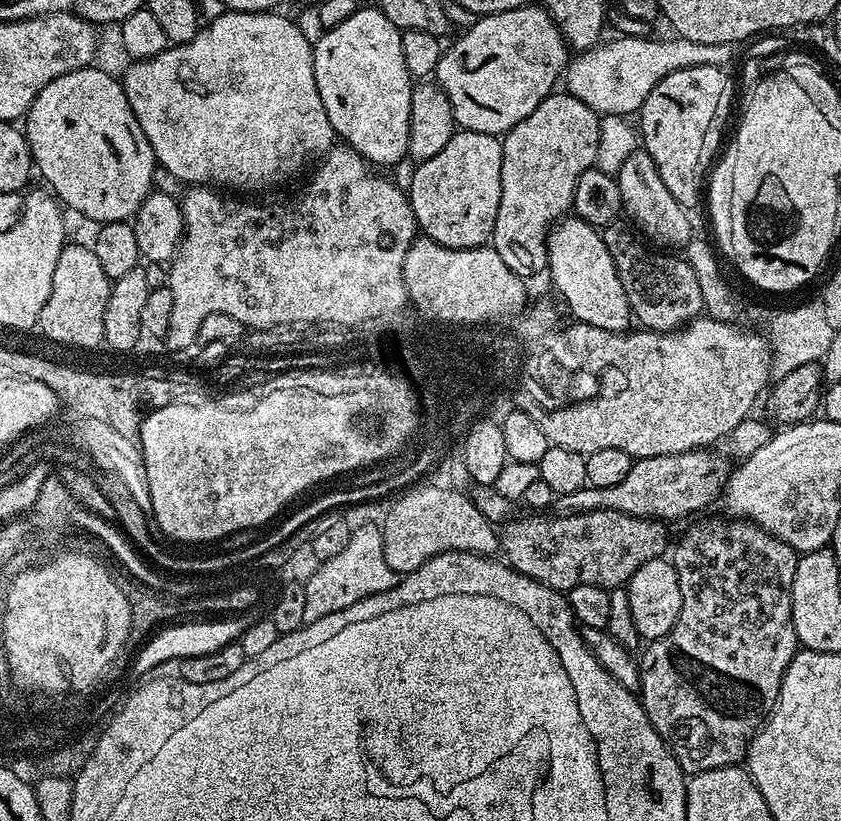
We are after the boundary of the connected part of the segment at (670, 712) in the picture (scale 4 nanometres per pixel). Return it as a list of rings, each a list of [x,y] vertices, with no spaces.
[[[723,519],[704,520],[701,524],[694,525],[677,542],[676,553],[671,553],[670,559],[678,574],[678,586],[682,586],[682,610],[678,614],[678,622],[672,627],[672,632],[660,640],[651,641],[643,649],[644,657],[641,655],[638,660],[640,666],[639,699],[644,705],[654,730],[658,730],[658,734],[664,739],[685,774],[695,774],[715,768],[730,768],[739,765],[747,757],[748,743],[760,731],[761,724],[768,719],[772,709],[776,707],[782,678],[798,651],[798,641],[792,621],[792,587],[798,554],[786,542],[782,542],[774,534],[770,534],[765,528],[753,524],[750,520]]]

